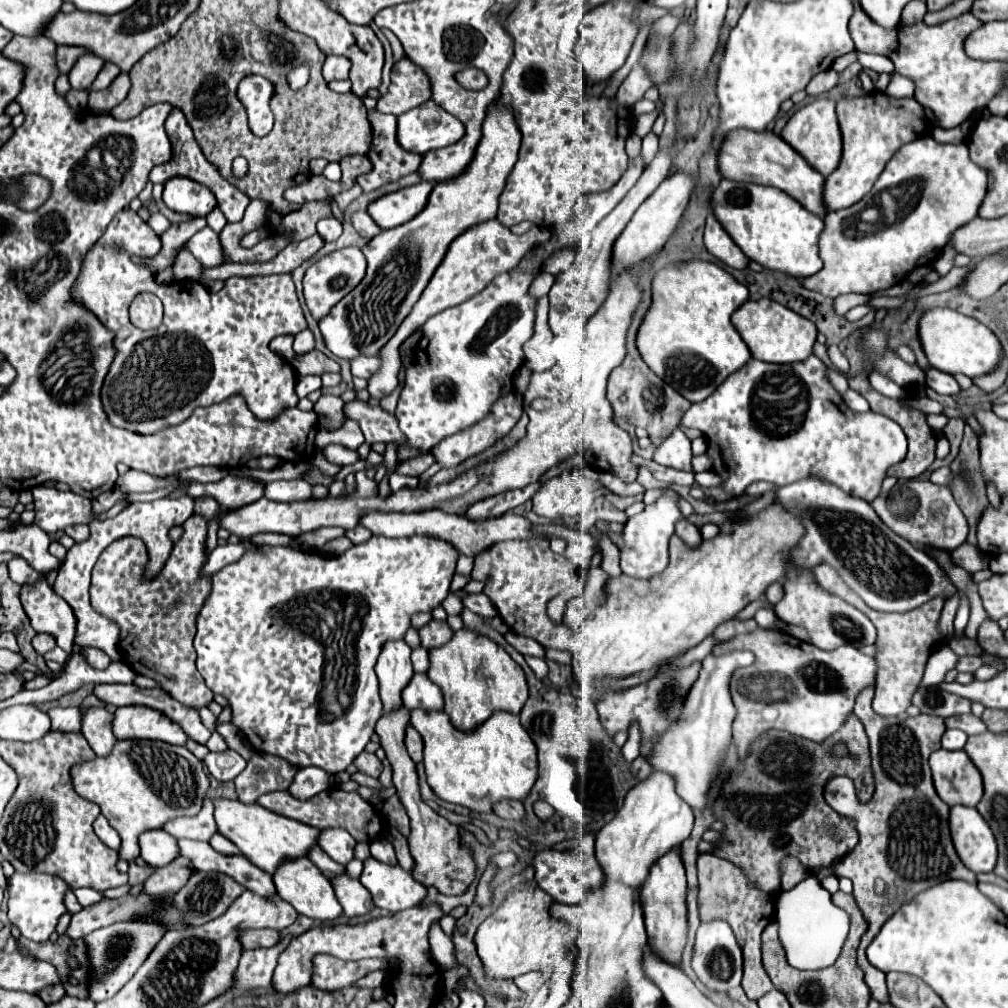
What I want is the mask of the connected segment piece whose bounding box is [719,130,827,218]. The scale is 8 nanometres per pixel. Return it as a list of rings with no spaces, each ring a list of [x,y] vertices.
[[[733,130],[727,134],[721,152],[719,152],[719,170],[721,176],[735,182],[753,182],[761,186],[773,186],[783,192],[787,192],[791,198],[797,198],[805,210],[825,218],[827,208],[823,202],[823,186],[825,176],[819,174],[813,166],[809,166],[803,156],[793,150],[781,136],[765,130],[765,132],[753,132],[753,130]]]

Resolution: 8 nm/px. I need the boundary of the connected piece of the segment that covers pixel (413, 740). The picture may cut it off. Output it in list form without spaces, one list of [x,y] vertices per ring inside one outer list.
[[[407,726],[405,746],[407,746],[409,756],[411,756],[417,764],[419,764],[419,762],[423,762],[423,738],[421,738],[421,734],[419,734],[413,726]]]

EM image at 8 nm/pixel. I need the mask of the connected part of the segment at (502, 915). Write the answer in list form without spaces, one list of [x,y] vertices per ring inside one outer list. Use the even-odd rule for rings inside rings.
[[[535,886],[515,888],[507,900],[479,926],[475,934],[477,954],[481,958],[483,970],[495,980],[513,980],[531,970],[547,972],[563,960],[569,944],[567,922],[555,920],[547,914],[553,898]]]

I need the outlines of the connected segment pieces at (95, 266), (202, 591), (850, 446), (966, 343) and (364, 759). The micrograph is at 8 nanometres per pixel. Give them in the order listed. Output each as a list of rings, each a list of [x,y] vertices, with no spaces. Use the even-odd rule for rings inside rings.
[[[121,210],[105,234],[91,246],[81,264],[81,274],[71,288],[71,300],[81,304],[85,310],[95,314],[99,322],[115,334],[113,348],[115,360],[105,376],[101,388],[103,410],[109,422],[117,428],[127,428],[137,434],[155,434],[167,426],[181,424],[199,406],[211,406],[223,402],[229,396],[243,396],[249,410],[261,418],[275,418],[283,408],[297,404],[293,366],[287,364],[279,354],[269,350],[269,342],[279,334],[297,334],[307,328],[295,284],[291,274],[273,276],[233,276],[225,282],[225,288],[217,294],[209,292],[203,284],[169,284],[161,288],[147,266],[137,266],[131,256],[153,256],[161,250],[161,240],[153,228],[133,210]],[[139,292],[151,292],[161,298],[165,316],[155,330],[137,330],[129,320],[129,306]]]
[[[193,514],[183,524],[183,536],[173,544],[169,560],[155,578],[145,578],[149,552],[141,538],[125,536],[111,542],[99,556],[91,580],[91,606],[115,622],[121,630],[121,660],[137,674],[155,680],[165,692],[189,708],[205,708],[213,702],[213,692],[205,686],[195,668],[193,636],[197,614],[209,596],[209,578],[201,570],[207,554],[207,520]]]
[[[815,356],[795,364],[765,364],[751,358],[747,366],[737,370],[733,376],[727,376],[727,380],[709,398],[691,404],[681,418],[681,424],[703,432],[713,472],[721,476],[721,488],[729,496],[745,494],[747,486],[759,480],[785,486],[815,474],[841,490],[871,502],[879,494],[887,468],[901,462],[907,454],[907,438],[901,426],[875,412],[857,414],[849,410],[829,382],[827,366]]]
[[[935,308],[925,312],[919,322],[919,338],[929,364],[947,374],[965,374],[969,378],[977,378],[993,372],[1003,360],[1003,346],[999,338],[985,324],[951,308]]]
[[[361,752],[361,754],[355,758],[353,764],[357,766],[359,772],[363,772],[363,774],[367,774],[367,776],[373,776],[373,778],[379,778],[379,774],[383,772],[381,760],[379,760],[375,754],[369,754],[369,752]]]

